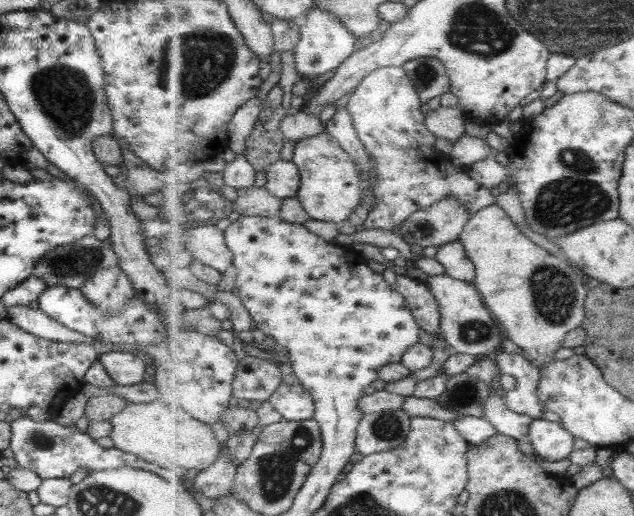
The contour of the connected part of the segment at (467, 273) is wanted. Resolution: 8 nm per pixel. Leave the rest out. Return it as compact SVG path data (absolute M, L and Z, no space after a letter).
M453 241L438 247L435 258L442 264L444 272L450 277L474 283L477 274L476 266L471 262L461 241Z

